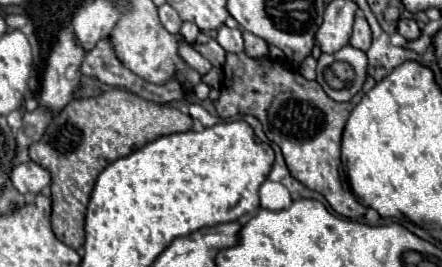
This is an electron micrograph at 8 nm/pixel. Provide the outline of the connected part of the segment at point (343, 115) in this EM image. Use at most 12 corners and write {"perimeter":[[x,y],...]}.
{"perimeter":[[228,54],[216,112],[256,116],[290,174],[350,220],[352,108],[272,58]]}

